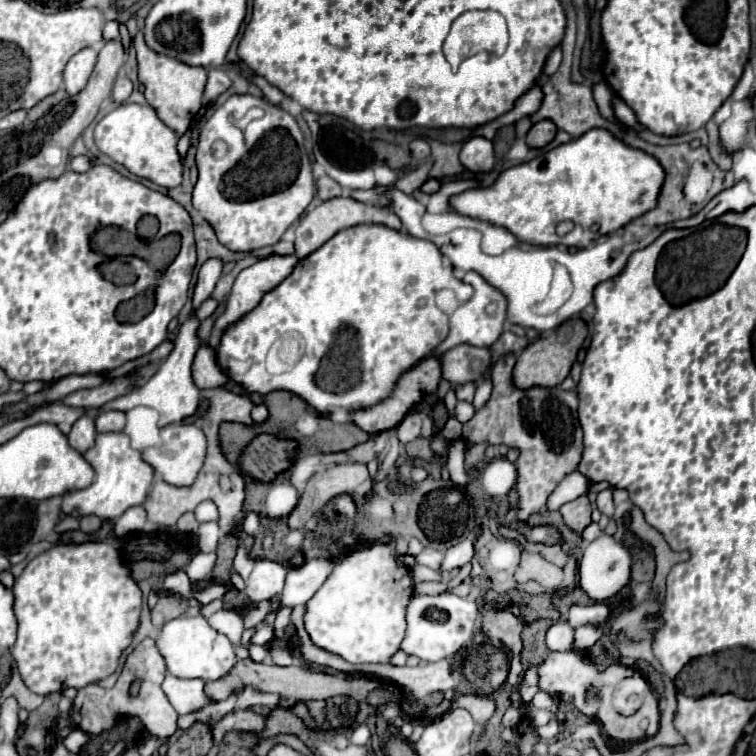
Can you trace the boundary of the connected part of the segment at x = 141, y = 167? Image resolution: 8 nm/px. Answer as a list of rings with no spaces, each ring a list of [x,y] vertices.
[[[121,104],[97,122],[93,140],[105,156],[127,168],[131,174],[151,180],[163,188],[175,188],[181,184],[183,166],[177,152],[179,138],[159,120],[157,112],[149,104]]]

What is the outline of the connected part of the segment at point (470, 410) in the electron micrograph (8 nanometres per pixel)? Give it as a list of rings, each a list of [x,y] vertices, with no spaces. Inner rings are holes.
[[[459,402],[457,406],[455,406],[455,418],[461,422],[461,424],[465,424],[465,422],[469,422],[471,418],[473,418],[473,414],[475,414],[475,408],[473,408],[473,404],[471,402]]]

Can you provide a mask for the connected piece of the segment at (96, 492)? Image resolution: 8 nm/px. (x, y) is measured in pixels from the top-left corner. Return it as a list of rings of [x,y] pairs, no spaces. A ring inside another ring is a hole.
[[[124,432],[97,434],[95,446],[83,452],[83,458],[93,466],[95,478],[89,488],[71,490],[63,494],[61,510],[73,516],[95,514],[103,520],[121,516],[131,506],[141,506],[147,500],[147,492],[153,484],[153,468],[141,458],[141,452],[131,448],[129,437]]]

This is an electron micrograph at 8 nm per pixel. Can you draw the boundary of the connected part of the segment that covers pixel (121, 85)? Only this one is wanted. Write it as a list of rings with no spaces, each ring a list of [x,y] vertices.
[[[119,76],[115,80],[115,86],[113,86],[113,98],[117,102],[125,102],[131,92],[133,92],[133,82],[127,76]]]

